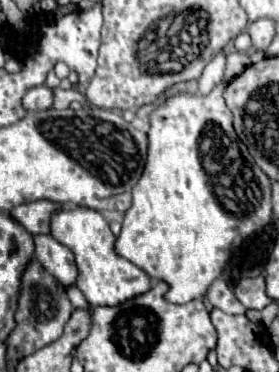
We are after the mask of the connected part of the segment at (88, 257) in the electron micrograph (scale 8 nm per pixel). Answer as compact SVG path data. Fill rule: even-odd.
M84 206L58 208L50 220L50 234L74 252L78 266L76 286L84 292L90 306L116 306L150 288L148 274L114 252L116 236L100 212Z

